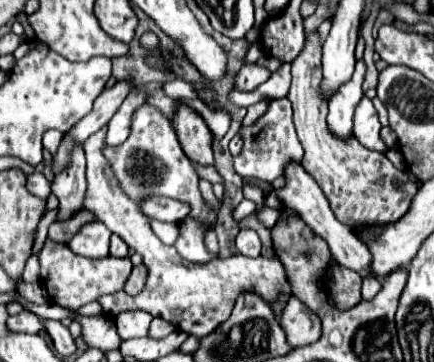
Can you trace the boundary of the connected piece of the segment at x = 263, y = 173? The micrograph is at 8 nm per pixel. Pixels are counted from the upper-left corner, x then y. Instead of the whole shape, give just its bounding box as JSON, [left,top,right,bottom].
[235,98,303,182]

